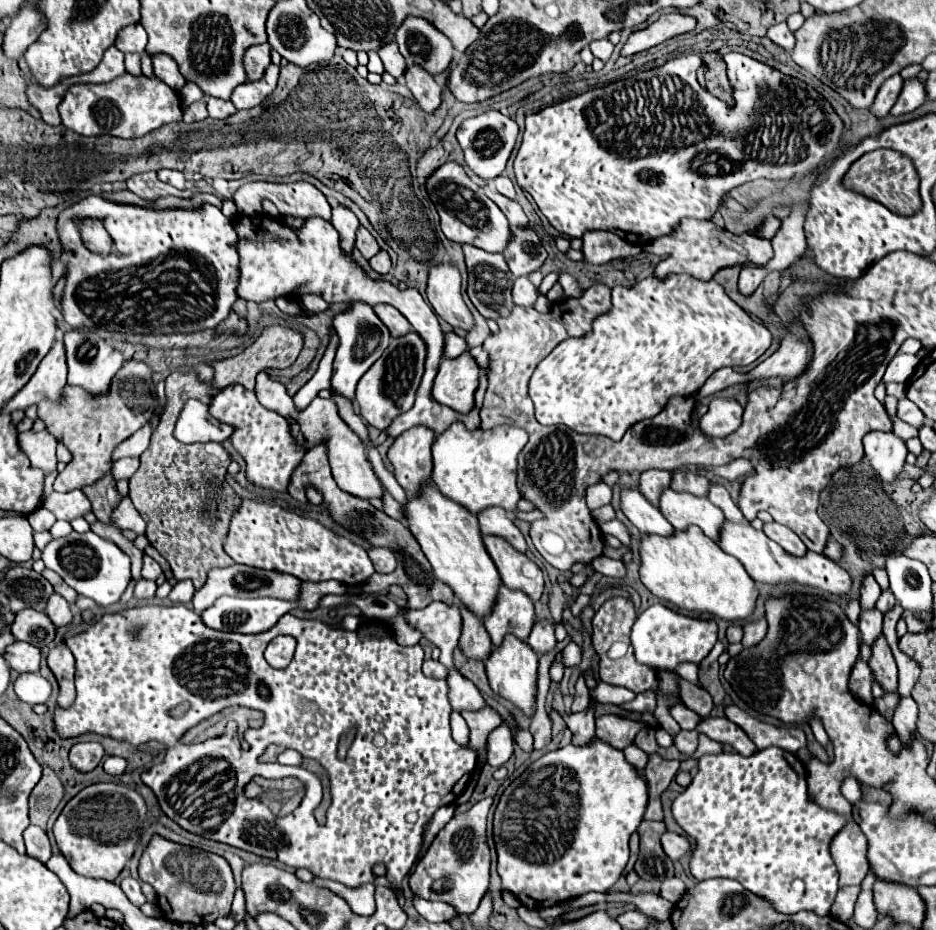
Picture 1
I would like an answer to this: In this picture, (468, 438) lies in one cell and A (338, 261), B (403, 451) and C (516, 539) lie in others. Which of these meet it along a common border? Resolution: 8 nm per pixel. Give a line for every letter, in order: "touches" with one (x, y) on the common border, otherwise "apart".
A: touches (464, 425)
B: touches (431, 458)
C: touches (495, 505)

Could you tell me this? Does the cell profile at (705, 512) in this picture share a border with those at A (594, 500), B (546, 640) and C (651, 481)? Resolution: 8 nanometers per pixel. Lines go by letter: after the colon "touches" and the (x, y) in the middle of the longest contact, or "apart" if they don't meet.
A: apart
B: apart
C: touches (660, 494)

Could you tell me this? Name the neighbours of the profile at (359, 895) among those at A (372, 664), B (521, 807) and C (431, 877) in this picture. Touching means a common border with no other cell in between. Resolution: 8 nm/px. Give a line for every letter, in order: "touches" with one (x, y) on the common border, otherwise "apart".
A: touches (339, 882)
B: apart
C: apart

